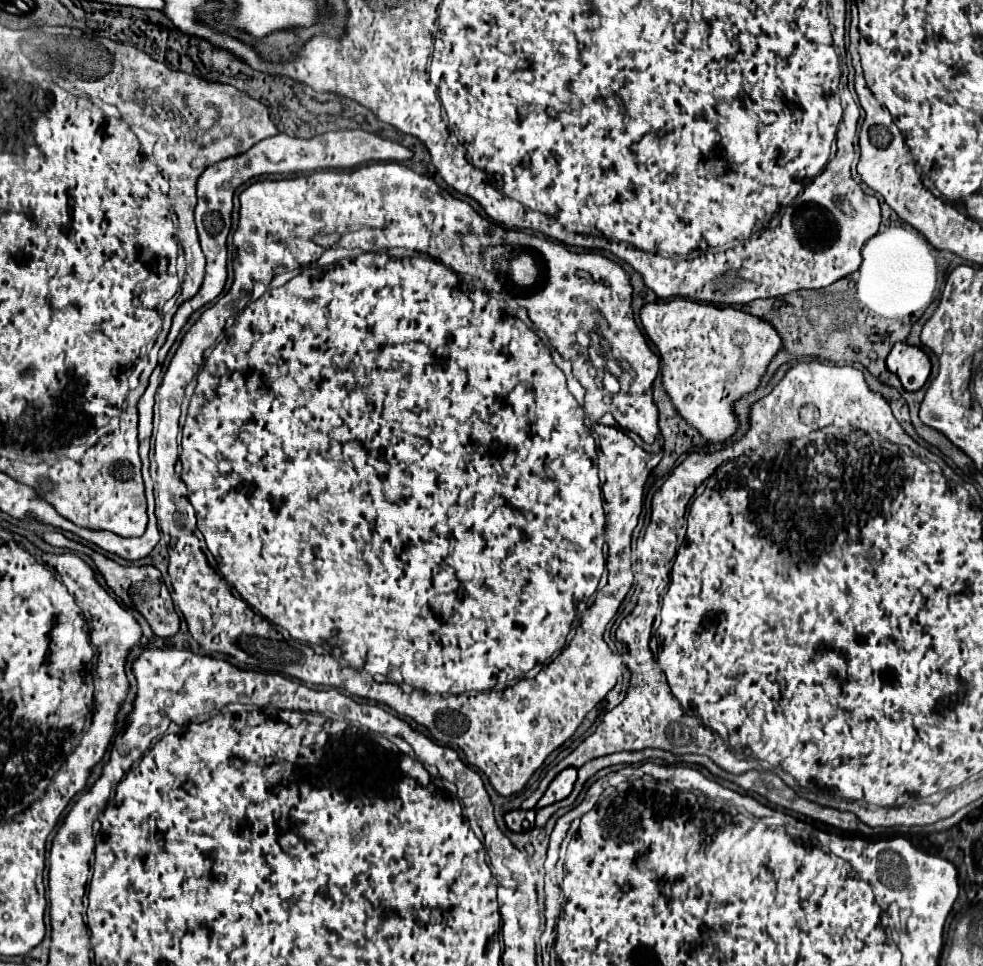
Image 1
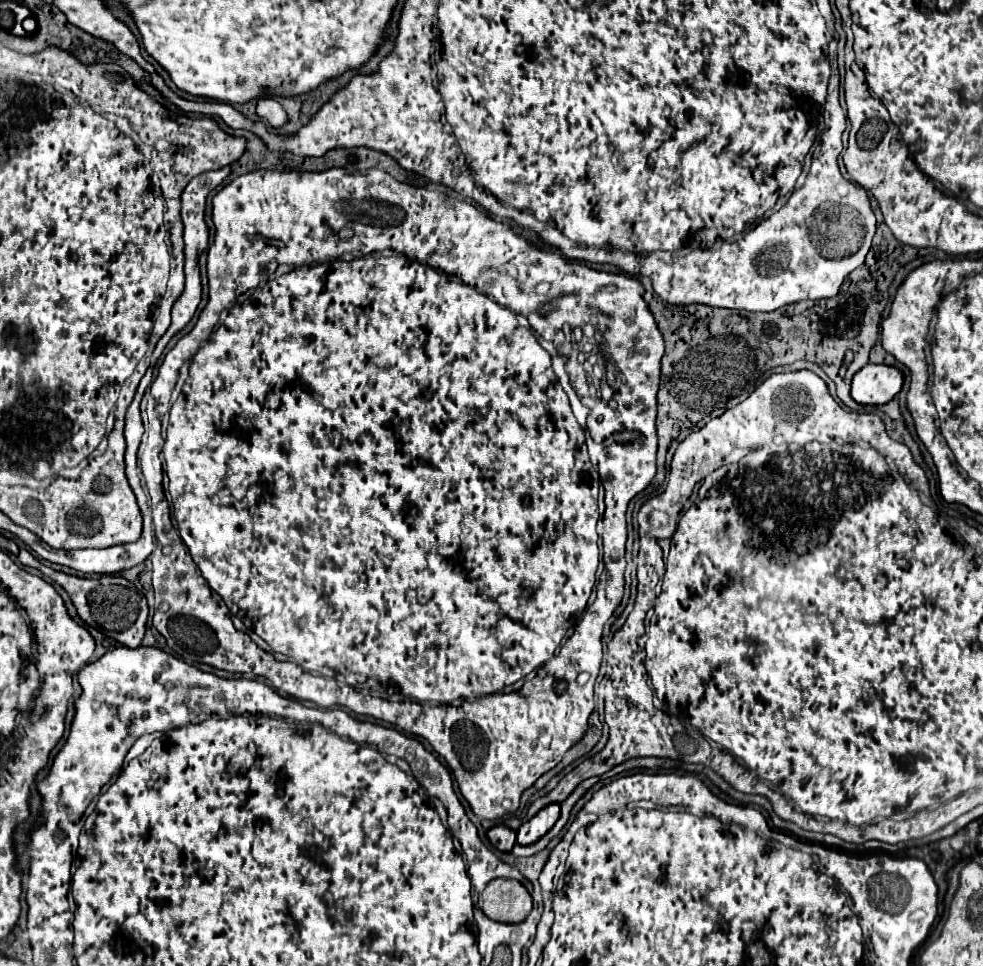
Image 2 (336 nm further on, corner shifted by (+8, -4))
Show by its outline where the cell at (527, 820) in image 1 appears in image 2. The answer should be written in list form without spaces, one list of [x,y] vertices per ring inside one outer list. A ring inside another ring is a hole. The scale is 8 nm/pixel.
[[[500,824],[500,826],[494,826],[488,830],[488,840],[494,848],[498,848],[502,852],[510,852],[512,846],[516,844],[516,832]]]

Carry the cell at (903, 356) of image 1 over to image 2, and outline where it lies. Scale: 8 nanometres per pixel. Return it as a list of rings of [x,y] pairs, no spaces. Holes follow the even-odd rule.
[[[866,364],[852,380],[852,398],[864,406],[890,402],[902,388],[904,376],[888,364]]]

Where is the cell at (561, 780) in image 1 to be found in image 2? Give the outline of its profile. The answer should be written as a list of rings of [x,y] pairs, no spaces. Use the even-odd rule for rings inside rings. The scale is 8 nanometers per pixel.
[[[554,802],[554,804],[544,806],[542,812],[538,812],[532,820],[524,822],[518,828],[518,844],[526,846],[526,844],[532,844],[538,838],[542,838],[554,826],[554,822],[558,820],[558,816],[560,816],[560,804]]]

